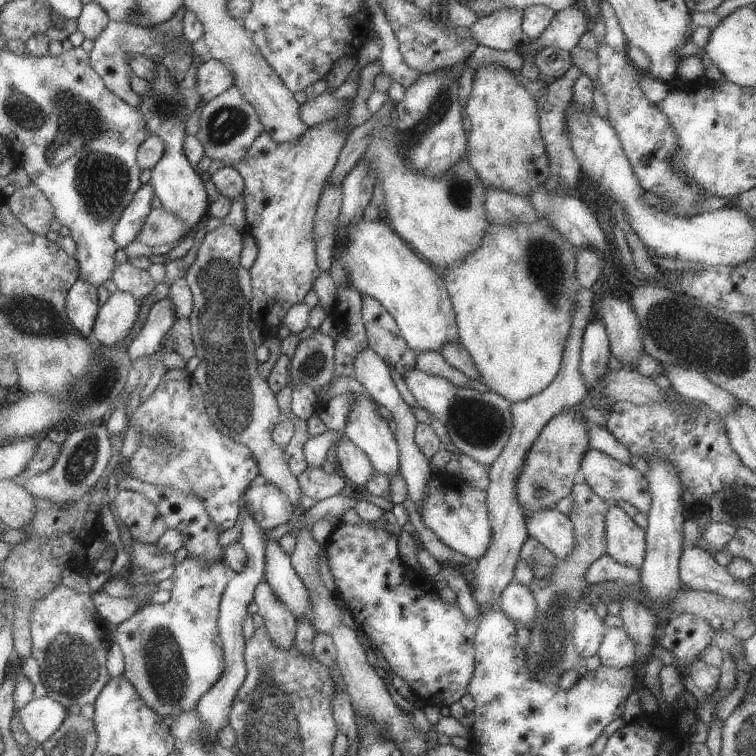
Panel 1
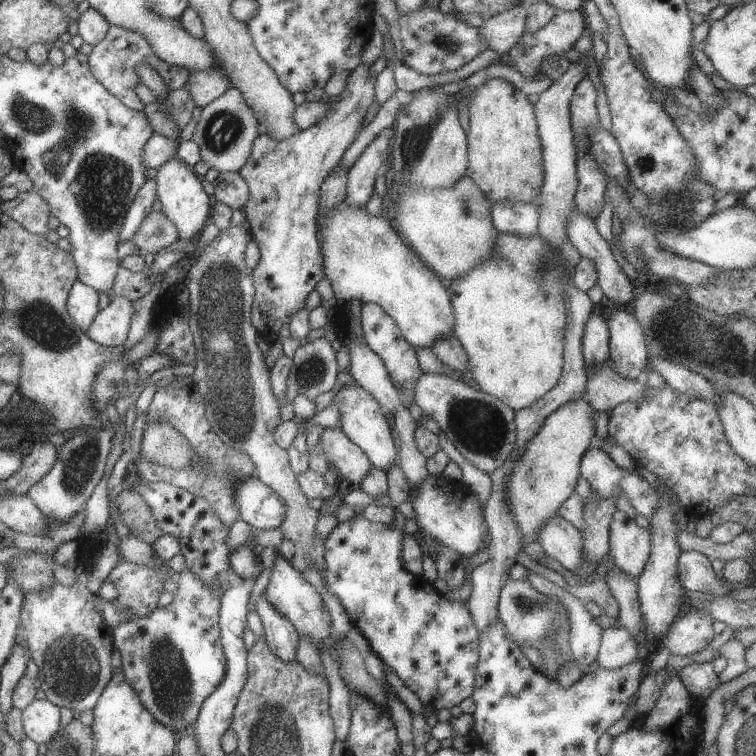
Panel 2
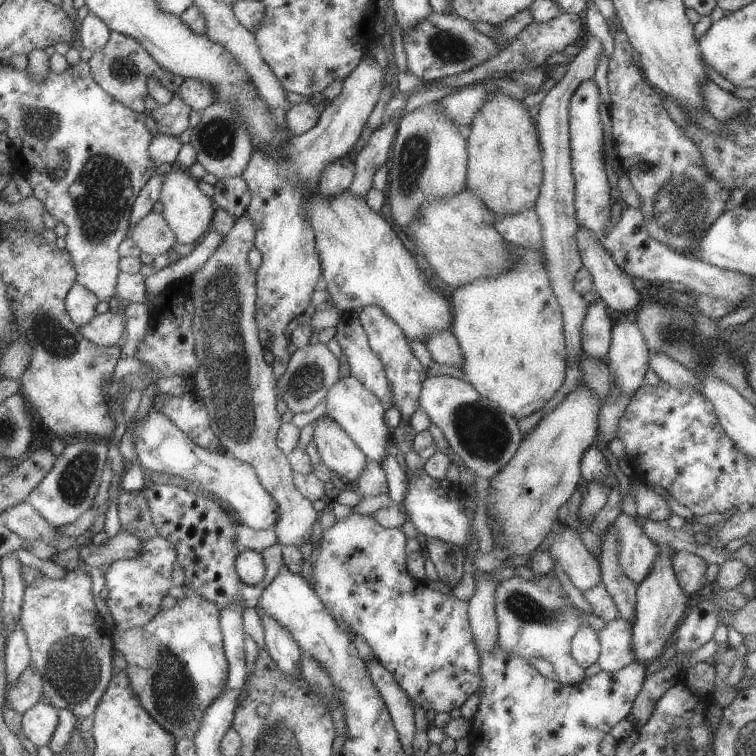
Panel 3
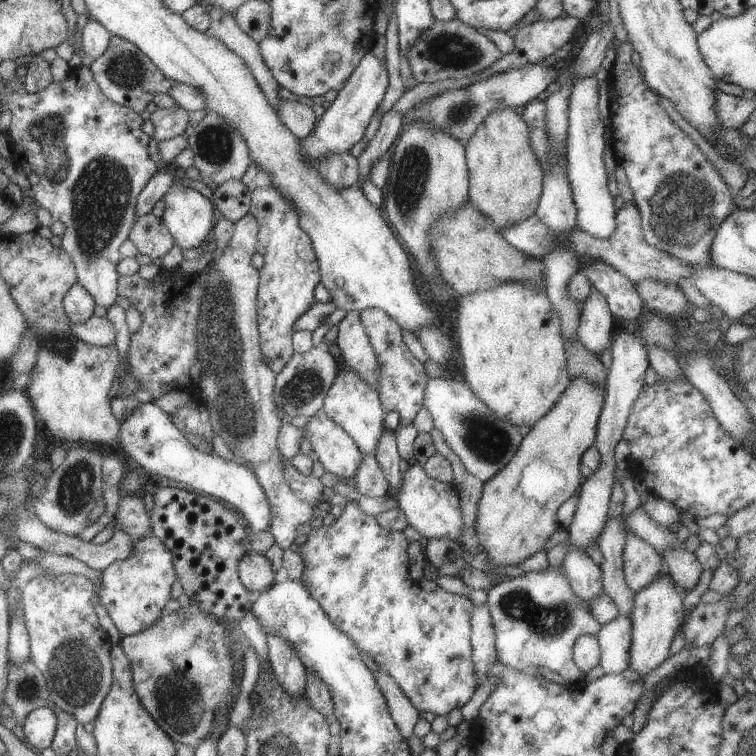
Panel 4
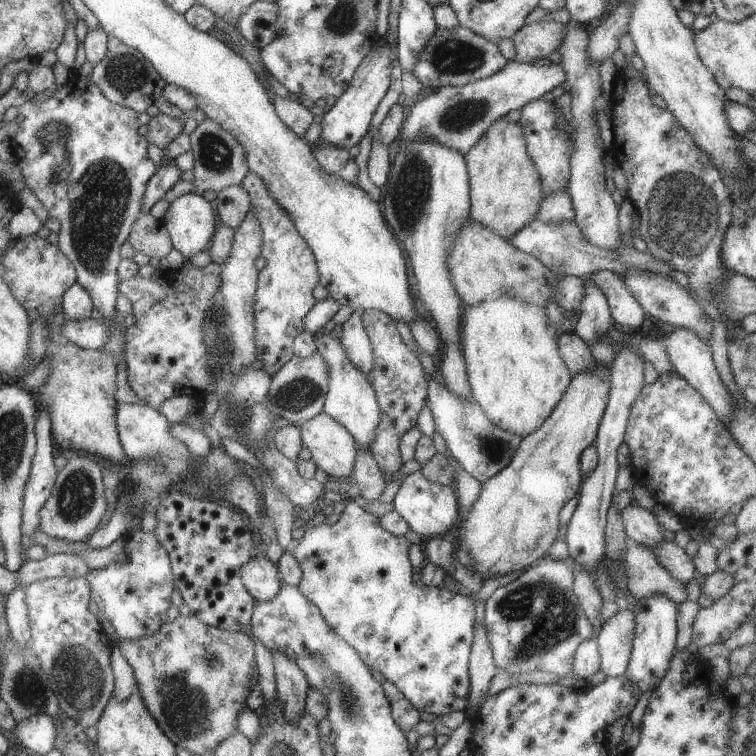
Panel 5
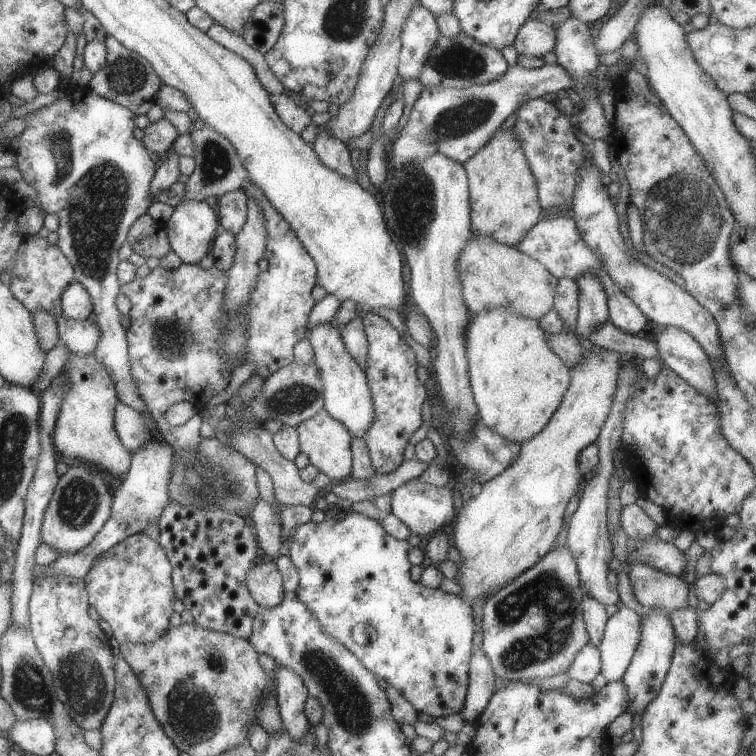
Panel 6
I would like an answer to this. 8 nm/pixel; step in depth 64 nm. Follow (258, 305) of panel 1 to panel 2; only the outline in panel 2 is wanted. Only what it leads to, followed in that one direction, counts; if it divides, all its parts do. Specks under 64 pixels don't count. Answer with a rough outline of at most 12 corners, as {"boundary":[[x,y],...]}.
{"boundary":[[359,64],[318,124],[239,170],[271,346],[325,278],[319,192],[374,102]]}

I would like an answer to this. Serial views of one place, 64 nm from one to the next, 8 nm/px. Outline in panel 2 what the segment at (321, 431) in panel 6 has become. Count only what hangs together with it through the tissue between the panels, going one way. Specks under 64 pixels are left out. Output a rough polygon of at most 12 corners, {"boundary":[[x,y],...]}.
{"boundary":[[324,427],[327,461],[351,487],[373,468],[341,427]]}

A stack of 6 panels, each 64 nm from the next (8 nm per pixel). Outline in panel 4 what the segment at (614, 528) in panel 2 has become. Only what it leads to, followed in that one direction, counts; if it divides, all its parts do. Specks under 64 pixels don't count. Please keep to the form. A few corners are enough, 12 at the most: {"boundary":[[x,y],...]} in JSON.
{"boundary":[[626,528],[623,568],[634,593],[667,572],[663,557]]}

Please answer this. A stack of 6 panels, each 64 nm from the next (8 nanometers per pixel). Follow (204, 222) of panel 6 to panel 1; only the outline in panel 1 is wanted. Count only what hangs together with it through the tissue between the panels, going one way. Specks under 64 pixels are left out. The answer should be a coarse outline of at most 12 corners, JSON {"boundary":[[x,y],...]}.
{"boundary":[[169,70],[140,110],[165,144],[150,182],[186,235],[208,219],[200,171],[186,158],[187,111]]}

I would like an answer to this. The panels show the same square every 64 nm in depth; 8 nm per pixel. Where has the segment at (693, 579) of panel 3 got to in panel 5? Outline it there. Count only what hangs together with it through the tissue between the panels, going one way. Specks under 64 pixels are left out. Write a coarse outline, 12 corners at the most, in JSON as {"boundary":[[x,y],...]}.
{"boundary":[[675,542],[651,550],[682,584],[695,576],[693,558]]}

